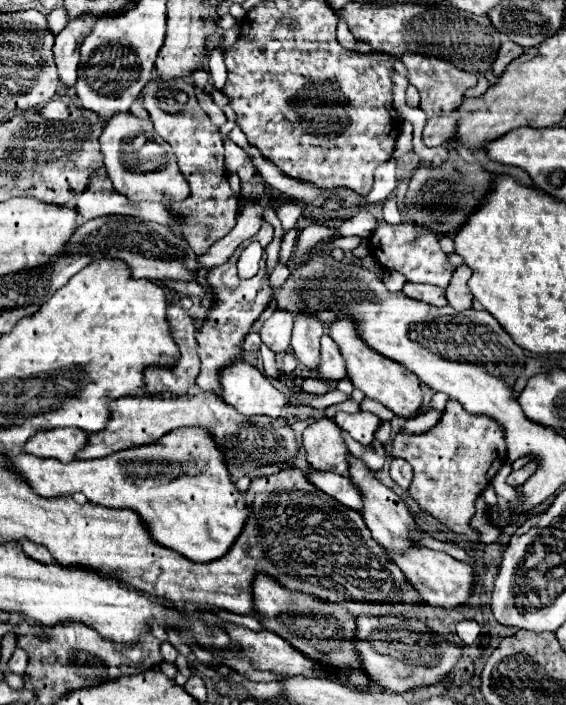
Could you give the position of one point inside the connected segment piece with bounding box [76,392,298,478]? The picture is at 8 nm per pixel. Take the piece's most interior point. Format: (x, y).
(249, 443)

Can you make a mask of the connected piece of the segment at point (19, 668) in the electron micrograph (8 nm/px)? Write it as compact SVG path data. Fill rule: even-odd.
M16 648L14 654L12 654L12 658L10 658L10 662L8 662L8 668L10 668L12 672L16 672L16 674L22 676L26 664L28 664L28 654L26 654L22 648Z

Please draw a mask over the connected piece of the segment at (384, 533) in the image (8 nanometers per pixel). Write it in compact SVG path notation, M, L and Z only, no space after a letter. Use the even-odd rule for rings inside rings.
M348 456L348 476L352 480L352 484L356 484L356 488L360 490L360 494L364 496L364 504L360 508L360 514L364 516L364 522L368 526L368 530L372 532L372 538L382 544L384 548L392 548L392 550L408 550L410 546L414 546L414 542L408 540L408 528L418 530L418 524L414 522L410 510L406 508L406 504L400 500L400 496L396 496L390 488L386 488L380 480L376 480L370 474L370 468L354 456Z

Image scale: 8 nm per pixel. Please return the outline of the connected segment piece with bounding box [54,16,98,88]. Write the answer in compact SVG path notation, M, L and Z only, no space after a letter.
M82 16L72 20L54 40L54 62L58 78L64 88L72 88L78 76L78 48L88 30L96 24L96 16Z

